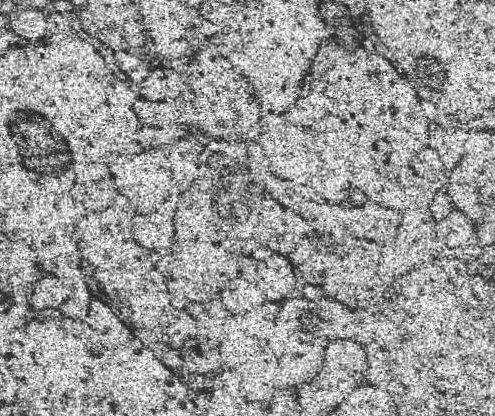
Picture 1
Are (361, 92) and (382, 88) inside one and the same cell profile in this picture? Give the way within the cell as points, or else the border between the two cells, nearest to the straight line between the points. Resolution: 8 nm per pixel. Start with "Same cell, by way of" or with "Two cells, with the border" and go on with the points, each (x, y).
Same cell, by way of (371, 90)

